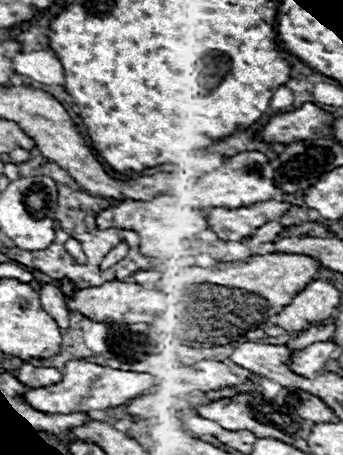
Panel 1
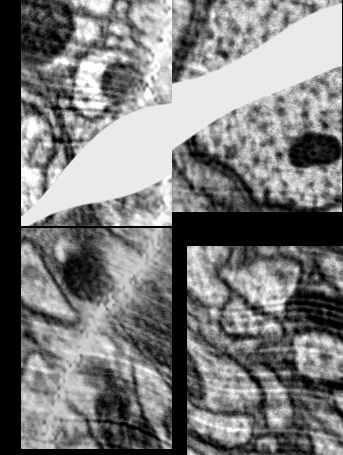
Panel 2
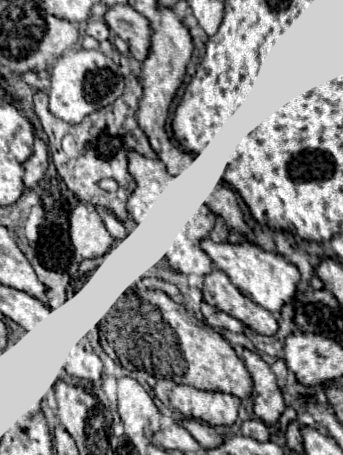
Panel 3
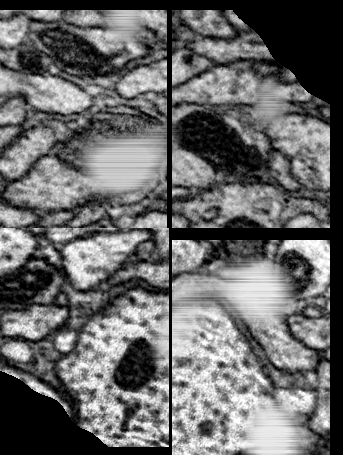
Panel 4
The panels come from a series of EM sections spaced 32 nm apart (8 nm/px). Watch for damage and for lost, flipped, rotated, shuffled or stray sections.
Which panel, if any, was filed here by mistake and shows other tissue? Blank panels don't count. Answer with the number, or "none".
none

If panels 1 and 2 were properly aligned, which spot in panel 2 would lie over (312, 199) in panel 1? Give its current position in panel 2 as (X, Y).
(299, 339)

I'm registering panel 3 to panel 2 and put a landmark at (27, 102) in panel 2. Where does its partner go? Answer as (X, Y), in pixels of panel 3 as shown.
(3, 98)

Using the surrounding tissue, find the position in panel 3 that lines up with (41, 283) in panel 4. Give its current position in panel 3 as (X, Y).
(318, 310)

